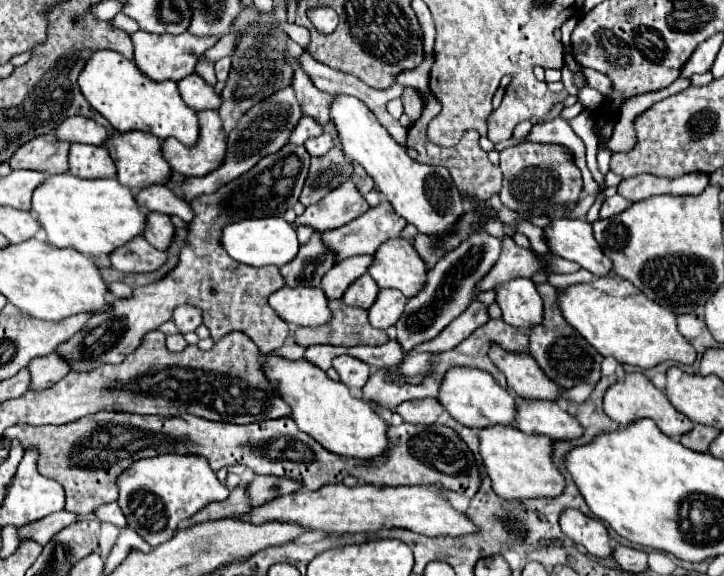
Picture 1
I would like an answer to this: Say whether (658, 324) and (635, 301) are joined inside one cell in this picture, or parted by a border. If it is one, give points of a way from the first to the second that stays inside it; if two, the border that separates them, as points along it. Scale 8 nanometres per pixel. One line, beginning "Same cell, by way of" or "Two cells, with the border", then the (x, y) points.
Same cell, by way of (644, 316)

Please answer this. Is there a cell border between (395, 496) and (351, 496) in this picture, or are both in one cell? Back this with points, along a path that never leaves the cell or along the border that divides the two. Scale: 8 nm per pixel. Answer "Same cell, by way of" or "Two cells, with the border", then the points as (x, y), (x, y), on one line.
Same cell, by way of (373, 495)

